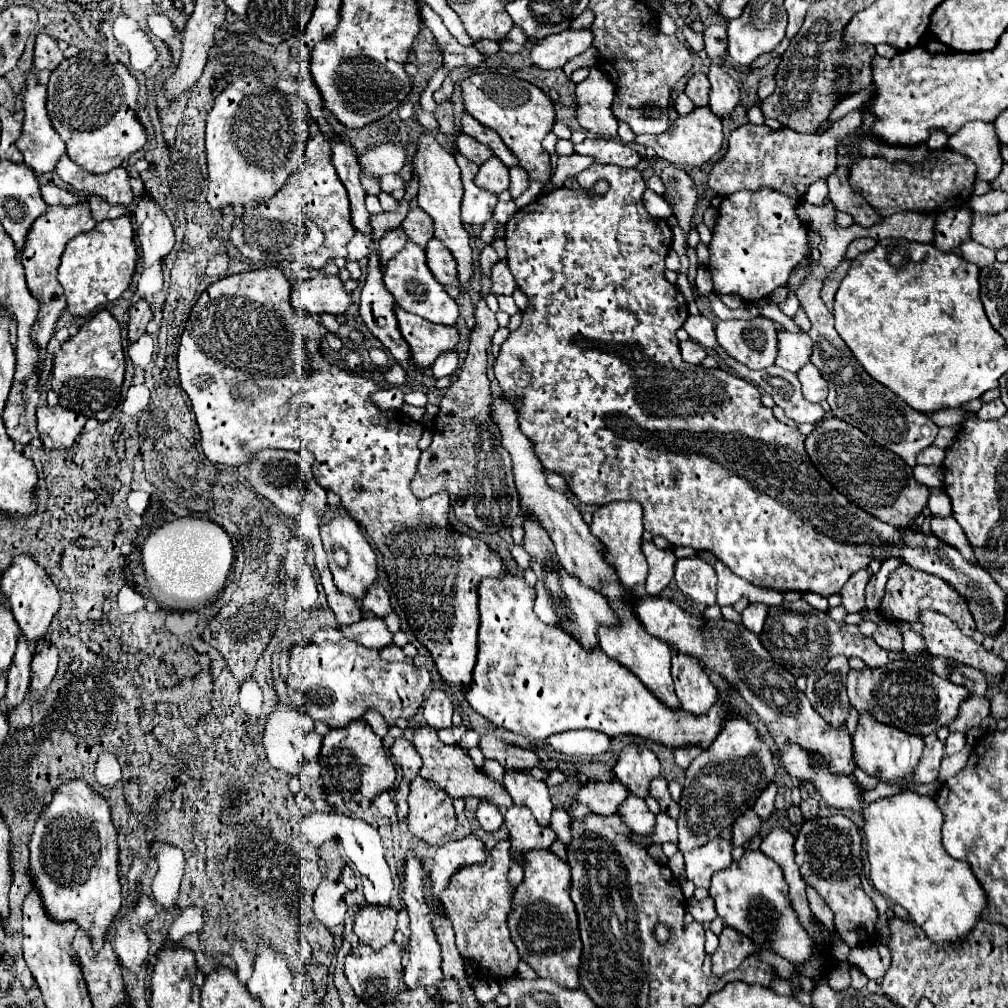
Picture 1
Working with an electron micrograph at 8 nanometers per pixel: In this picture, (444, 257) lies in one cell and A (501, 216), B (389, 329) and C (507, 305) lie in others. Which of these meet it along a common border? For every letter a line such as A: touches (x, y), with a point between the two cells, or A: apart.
A: apart
B: apart
C: apart

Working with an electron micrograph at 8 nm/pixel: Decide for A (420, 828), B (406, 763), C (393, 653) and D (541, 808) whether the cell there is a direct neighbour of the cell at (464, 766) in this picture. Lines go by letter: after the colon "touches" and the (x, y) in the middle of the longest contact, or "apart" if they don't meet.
A: touches (438, 785)
B: touches (419, 755)
C: apart
D: touches (508, 793)

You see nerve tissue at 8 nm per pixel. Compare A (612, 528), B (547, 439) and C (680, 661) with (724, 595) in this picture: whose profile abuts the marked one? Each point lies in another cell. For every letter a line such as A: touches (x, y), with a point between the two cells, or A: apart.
A: apart
B: touches (747, 580)
C: apart

